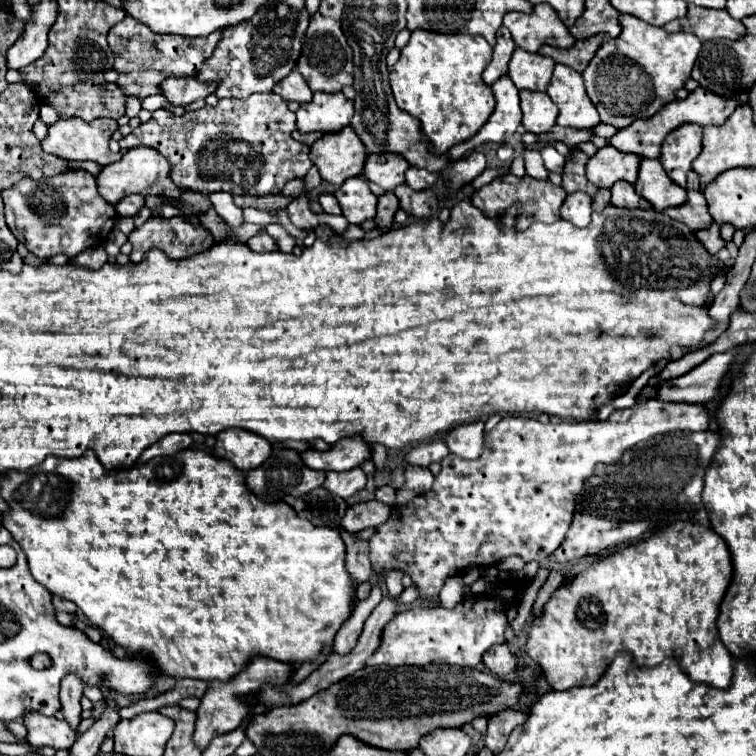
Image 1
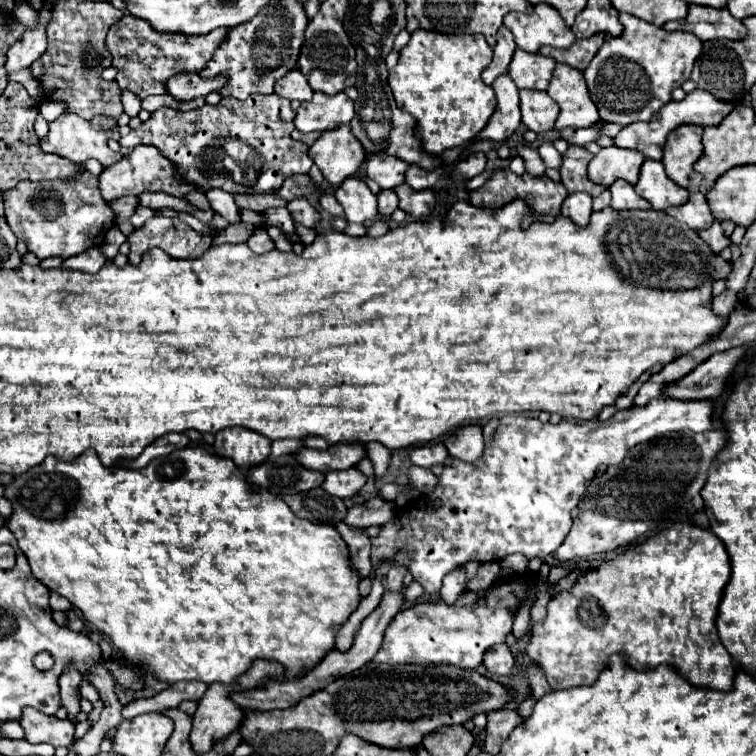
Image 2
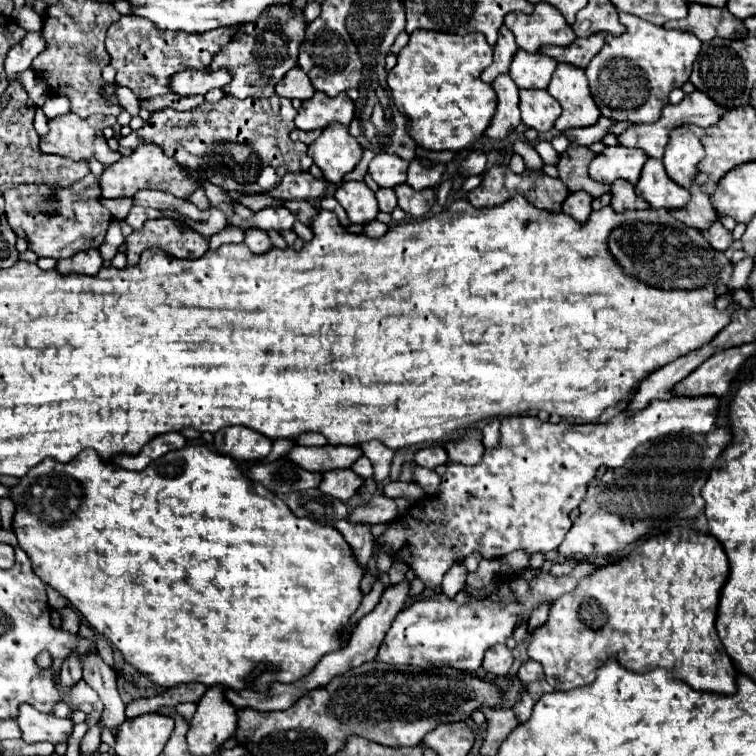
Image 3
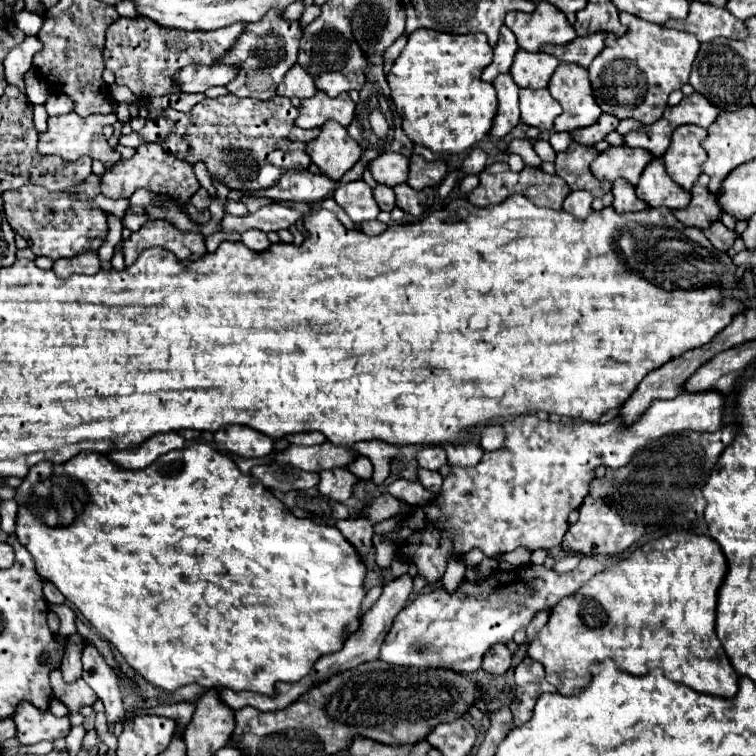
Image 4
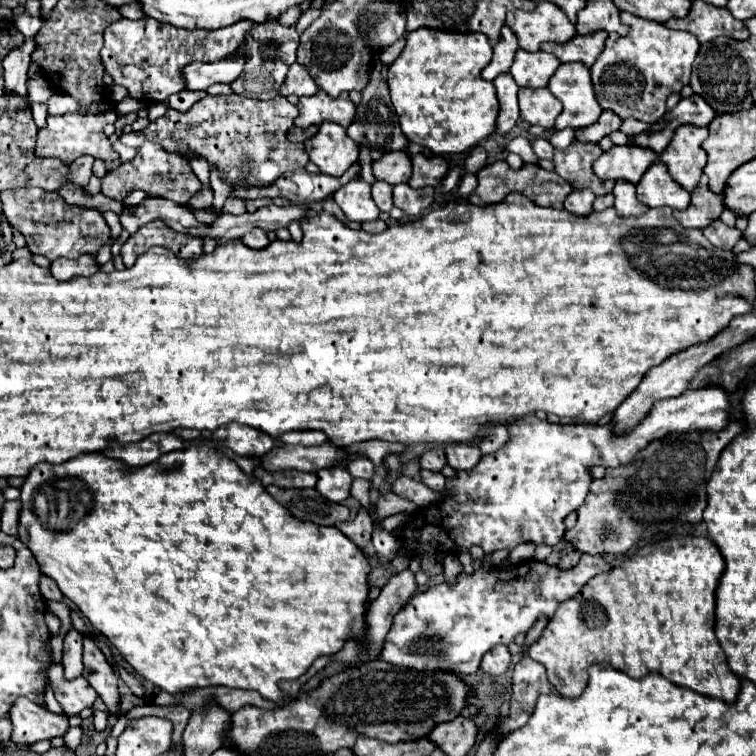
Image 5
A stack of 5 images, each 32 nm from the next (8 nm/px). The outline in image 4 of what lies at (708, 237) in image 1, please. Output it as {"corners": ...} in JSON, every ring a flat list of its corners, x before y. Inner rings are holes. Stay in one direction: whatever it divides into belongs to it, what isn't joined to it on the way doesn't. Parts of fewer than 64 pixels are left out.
{"corners":[[720,220,716,224,712,224,712,228,706,228,704,234,712,242,712,246,718,248,718,250,722,250,722,252,726,252,728,248,732,248,732,244,736,240,734,230,728,230]]}

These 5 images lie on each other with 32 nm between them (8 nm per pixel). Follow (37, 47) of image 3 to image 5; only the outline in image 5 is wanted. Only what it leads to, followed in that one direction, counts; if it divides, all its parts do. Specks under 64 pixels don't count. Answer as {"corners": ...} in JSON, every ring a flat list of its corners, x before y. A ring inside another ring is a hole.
{"corners":[[26,38,18,48,8,52,4,58,4,80,6,80,6,90,14,92,14,96,26,98,26,80,28,80,28,68,32,62,32,52,36,50,36,40]]}

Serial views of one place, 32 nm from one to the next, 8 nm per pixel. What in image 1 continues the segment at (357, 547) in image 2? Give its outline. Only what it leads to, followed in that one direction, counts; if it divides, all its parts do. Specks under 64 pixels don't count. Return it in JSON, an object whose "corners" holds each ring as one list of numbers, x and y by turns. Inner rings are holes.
{"corners":[[340,532,346,544,346,570,352,582,358,586,372,578,372,566,368,564,368,544,364,540,354,540,352,534]]}

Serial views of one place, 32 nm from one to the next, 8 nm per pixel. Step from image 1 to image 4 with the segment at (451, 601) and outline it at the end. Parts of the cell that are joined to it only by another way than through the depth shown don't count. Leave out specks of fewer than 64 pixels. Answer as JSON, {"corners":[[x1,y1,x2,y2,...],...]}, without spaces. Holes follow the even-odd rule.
{"corners":[[452,560,452,564,448,564,446,574,442,578,442,586,446,592,456,592,458,586,464,582,464,574,466,574,466,566,462,560]]}

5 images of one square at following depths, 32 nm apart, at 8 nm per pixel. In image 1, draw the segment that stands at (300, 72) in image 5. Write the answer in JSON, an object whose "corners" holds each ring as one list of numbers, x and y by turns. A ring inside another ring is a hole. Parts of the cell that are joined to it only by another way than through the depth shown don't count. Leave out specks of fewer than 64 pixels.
{"corners":[[292,70,286,76,286,80,282,80,280,84,276,84,272,88,272,92,278,94,280,98,288,100,288,102,300,102,300,104,304,104,304,102,312,100,312,90,308,88,306,80,296,70]]}

